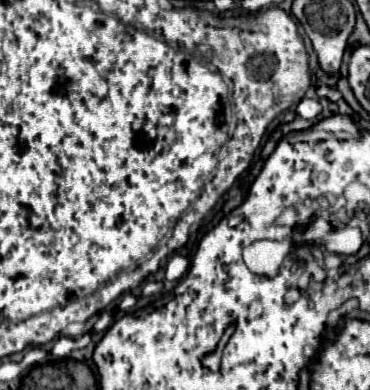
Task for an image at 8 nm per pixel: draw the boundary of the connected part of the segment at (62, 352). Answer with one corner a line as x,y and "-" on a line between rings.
60,337
54,342
51,350
51,356
54,359
62,359
71,353
77,347
77,341
69,337

